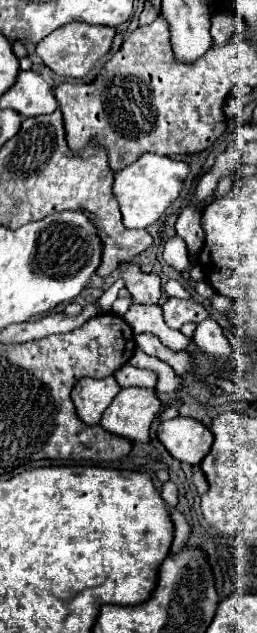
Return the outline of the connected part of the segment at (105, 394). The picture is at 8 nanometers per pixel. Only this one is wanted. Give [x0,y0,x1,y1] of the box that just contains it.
[72,376,120,426]

